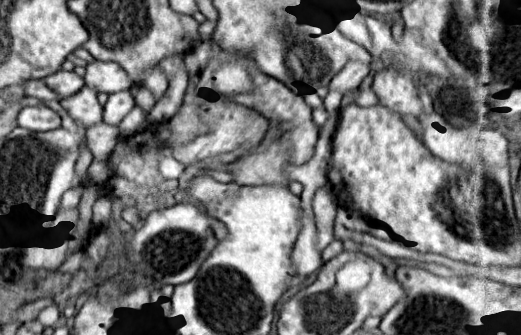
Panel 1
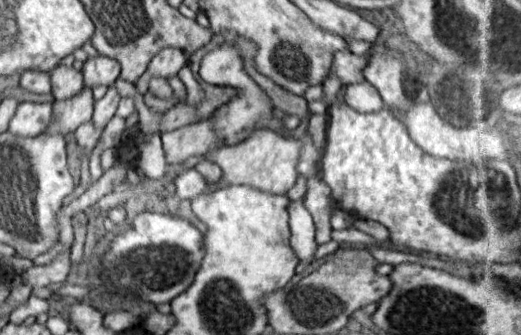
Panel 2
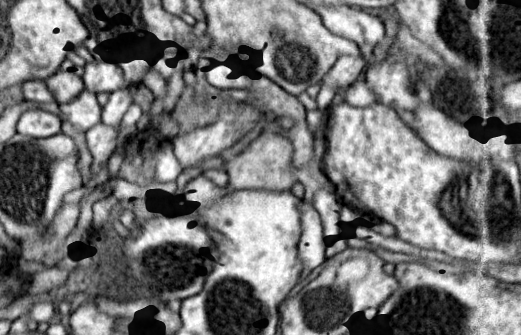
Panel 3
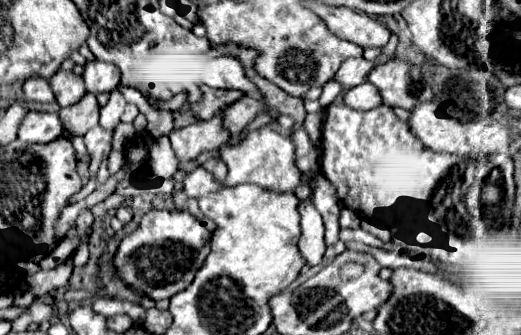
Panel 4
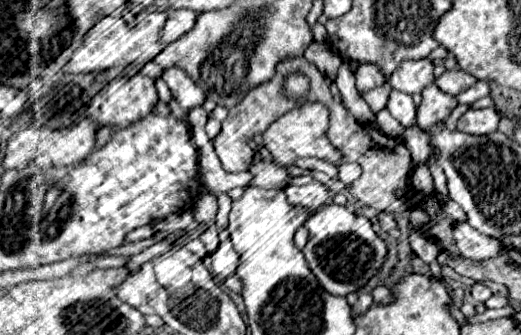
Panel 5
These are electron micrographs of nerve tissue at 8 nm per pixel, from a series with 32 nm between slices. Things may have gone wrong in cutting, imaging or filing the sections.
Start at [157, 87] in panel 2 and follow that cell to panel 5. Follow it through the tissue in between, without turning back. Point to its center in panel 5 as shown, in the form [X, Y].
[368, 77]

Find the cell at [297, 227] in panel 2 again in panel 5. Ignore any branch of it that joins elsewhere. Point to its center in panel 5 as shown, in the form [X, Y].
[223, 260]

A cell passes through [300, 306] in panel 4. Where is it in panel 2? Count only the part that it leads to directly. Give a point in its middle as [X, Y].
[318, 303]

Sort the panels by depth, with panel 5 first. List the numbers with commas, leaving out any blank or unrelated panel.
5, 1, 3, 4, 2

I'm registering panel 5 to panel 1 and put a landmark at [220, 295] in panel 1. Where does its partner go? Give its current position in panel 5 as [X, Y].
[300, 309]

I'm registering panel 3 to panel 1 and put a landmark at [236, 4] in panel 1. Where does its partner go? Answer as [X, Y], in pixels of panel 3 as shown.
[224, 7]

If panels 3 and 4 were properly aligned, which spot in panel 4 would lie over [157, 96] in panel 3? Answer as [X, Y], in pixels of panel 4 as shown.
[153, 95]

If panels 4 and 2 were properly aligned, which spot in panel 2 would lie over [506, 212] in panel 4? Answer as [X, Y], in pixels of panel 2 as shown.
[516, 215]

